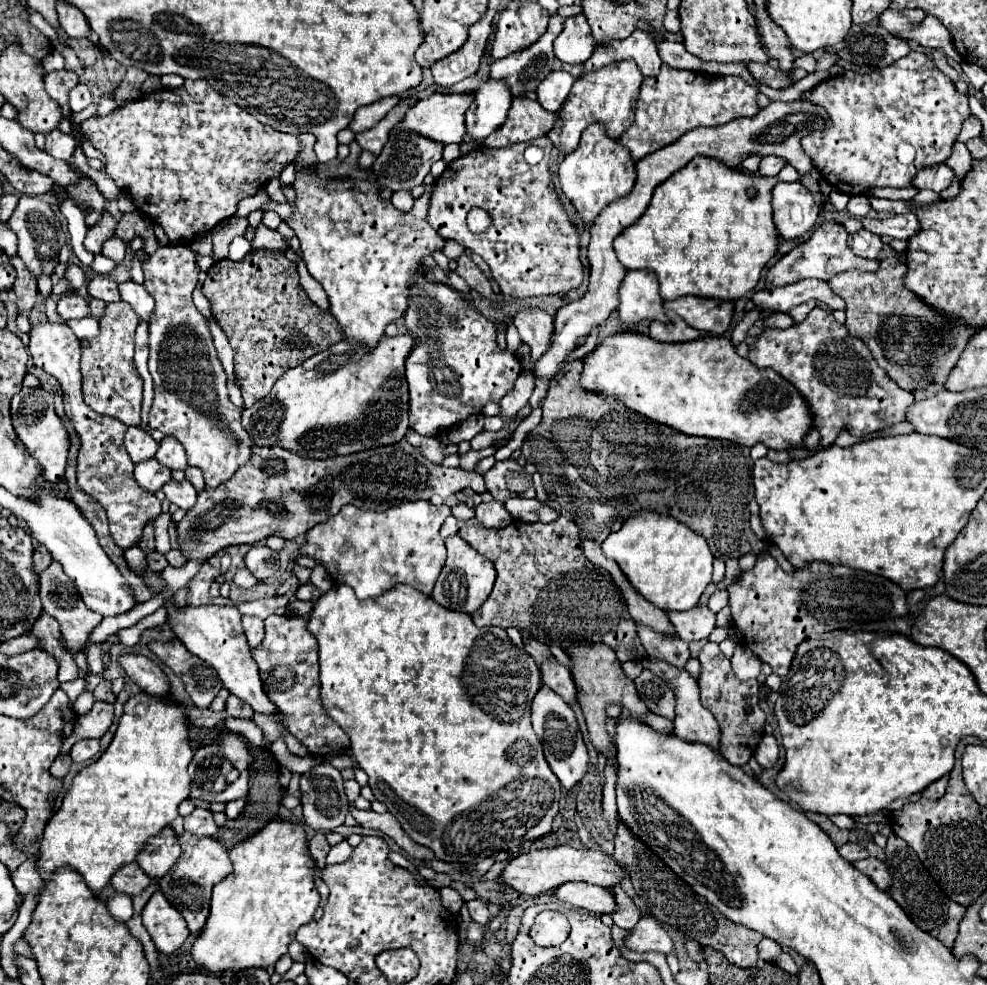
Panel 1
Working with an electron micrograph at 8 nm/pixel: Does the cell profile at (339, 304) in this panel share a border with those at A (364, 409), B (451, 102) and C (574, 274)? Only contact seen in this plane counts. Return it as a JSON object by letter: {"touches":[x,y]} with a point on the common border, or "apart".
{"A":{"touches":[363,344]},"B":"apart","C":{"touches":[427,217]}}

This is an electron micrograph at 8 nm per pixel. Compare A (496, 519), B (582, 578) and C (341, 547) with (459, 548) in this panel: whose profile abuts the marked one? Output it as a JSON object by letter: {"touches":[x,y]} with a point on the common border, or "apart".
{"A":"apart","B":{"touches":[486,558]},"C":{"touches":[442,567]}}

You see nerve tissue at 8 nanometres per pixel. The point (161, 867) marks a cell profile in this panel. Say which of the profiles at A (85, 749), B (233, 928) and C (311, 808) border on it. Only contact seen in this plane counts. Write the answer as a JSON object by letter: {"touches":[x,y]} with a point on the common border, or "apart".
{"A":"apart","B":"apart","C":"apart"}

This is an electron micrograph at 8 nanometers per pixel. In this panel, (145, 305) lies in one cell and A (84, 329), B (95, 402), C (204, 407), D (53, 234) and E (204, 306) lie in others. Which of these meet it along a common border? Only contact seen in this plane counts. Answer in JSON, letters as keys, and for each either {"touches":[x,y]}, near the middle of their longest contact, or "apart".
{"A":"apart","B":{"touches":[131,307]},"C":{"touches":[152,298]},"D":"apart","E":"apart"}

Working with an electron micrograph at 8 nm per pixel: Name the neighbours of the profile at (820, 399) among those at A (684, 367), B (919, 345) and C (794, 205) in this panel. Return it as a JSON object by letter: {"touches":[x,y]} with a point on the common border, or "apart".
{"A":{"touches":[788,382]},"B":{"touches":[877,362]},"C":"apart"}

